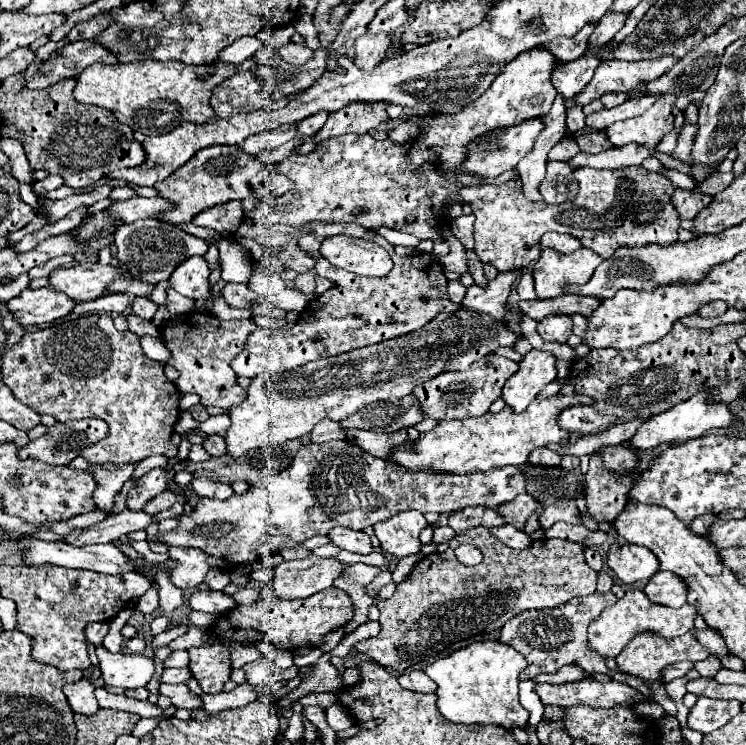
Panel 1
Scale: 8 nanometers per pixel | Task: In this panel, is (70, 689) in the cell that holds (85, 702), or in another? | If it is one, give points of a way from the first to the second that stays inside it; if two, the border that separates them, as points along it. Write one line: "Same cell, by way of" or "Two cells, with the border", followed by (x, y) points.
Same cell, by way of (77, 697)

